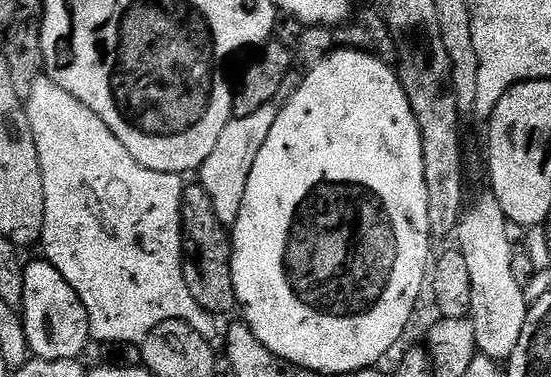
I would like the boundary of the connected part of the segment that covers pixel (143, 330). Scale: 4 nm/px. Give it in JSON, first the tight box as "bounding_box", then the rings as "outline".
{"bounding_box":[25,77,221,345],"outline":[[[41,77],[35,81],[33,89],[25,101],[25,106],[27,108],[27,120],[33,133],[33,141],[37,145],[37,157],[39,158],[43,192],[45,193],[45,221],[43,222],[43,238],[41,240],[41,248],[43,247],[44,252],[42,251],[42,254],[47,262],[55,266],[57,273],[61,273],[61,277],[65,277],[65,281],[69,281],[69,285],[73,285],[77,297],[81,297],[81,301],[85,305],[85,313],[89,317],[92,340],[98,341],[100,339],[103,345],[112,343],[142,344],[147,335],[153,333],[153,329],[157,329],[157,325],[170,319],[179,319],[182,323],[188,323],[192,329],[201,333],[201,337],[205,337],[208,341],[215,341],[218,335],[220,338],[221,327],[219,331],[218,325],[215,324],[218,323],[216,316],[209,314],[205,309],[201,309],[201,305],[197,305],[197,301],[193,301],[193,293],[189,293],[189,285],[185,285],[185,277],[183,276],[184,176],[161,173],[142,167],[131,156],[129,149],[125,149],[125,145],[121,145],[121,141],[117,141],[117,137],[113,137],[109,125],[105,125],[105,121],[101,121],[101,117],[97,117],[97,113],[93,113],[93,109],[81,105],[81,101],[77,101],[77,97],[65,93],[65,89],[61,89],[61,85],[57,85],[52,79]]]}

